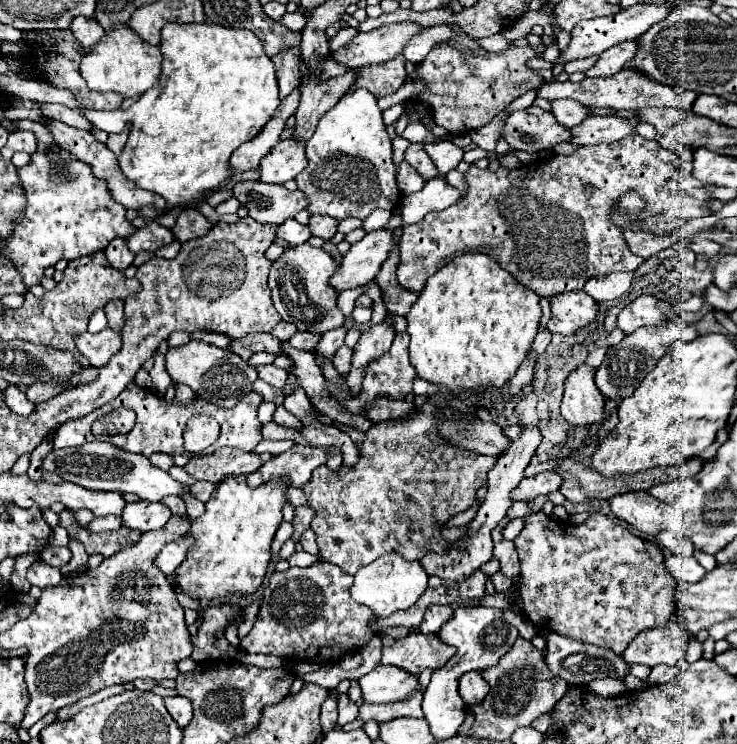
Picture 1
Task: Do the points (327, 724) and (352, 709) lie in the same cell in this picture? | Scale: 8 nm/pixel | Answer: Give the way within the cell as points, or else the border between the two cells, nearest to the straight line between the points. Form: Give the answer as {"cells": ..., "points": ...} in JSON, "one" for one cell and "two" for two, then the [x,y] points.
{"cells":"two","points":[[338,726],[337,719],[339,714],[337,709],[337,697],[339,694]]}

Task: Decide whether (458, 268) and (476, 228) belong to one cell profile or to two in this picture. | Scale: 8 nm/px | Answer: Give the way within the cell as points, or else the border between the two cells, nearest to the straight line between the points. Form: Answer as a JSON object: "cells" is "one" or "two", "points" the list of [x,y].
{"cells":"two","points":[[424,288],[426,287],[426,282],[457,255],[465,253],[490,255],[494,257],[494,260],[502,268]]}

